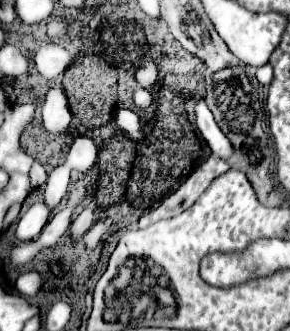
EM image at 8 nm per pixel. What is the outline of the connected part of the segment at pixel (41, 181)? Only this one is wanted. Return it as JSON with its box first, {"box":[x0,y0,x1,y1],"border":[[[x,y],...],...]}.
{"box":[27,162,48,195],"border":[[[35,162],[33,164],[30,171],[30,178],[31,178],[31,186],[27,192],[27,195],[33,192],[36,188],[44,185],[48,178],[45,169],[41,164],[39,164],[39,162]]]}

